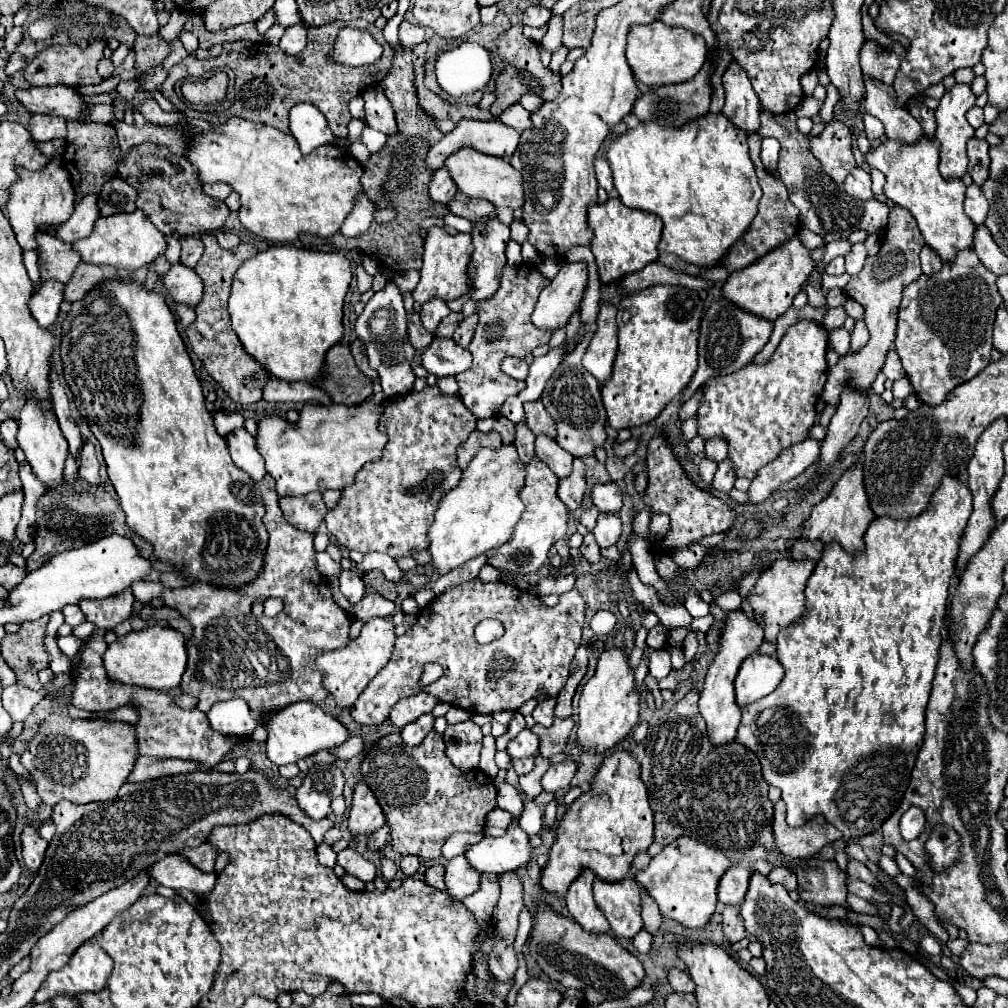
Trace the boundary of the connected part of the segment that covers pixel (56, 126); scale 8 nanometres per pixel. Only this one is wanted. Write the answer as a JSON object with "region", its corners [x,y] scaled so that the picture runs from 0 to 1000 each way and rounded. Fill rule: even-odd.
{"region":[[[32,113],[30,133],[36,141],[50,141],[54,137],[65,137],[65,119],[46,113]]]}

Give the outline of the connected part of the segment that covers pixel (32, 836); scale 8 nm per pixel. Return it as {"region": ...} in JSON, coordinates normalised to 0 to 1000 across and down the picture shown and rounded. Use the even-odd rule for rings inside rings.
{"region":[[[26,819],[22,825],[22,851],[28,863],[36,865],[40,861],[46,841],[48,841],[48,835],[38,827],[38,823],[32,819]]]}

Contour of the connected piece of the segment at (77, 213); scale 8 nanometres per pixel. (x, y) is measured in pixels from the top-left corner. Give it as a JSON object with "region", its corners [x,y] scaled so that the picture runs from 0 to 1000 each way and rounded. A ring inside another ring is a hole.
{"region":[[[85,192],[75,202],[73,212],[69,214],[69,218],[56,228],[56,234],[62,240],[73,240],[73,238],[85,236],[91,230],[93,220],[97,216],[99,216],[99,210],[95,208],[95,192]]]}

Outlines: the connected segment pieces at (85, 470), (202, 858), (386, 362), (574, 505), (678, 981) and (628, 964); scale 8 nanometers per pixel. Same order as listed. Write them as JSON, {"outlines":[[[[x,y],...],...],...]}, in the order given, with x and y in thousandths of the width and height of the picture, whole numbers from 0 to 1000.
{"outlines":[[[[85,438],[79,448],[79,472],[89,480],[97,480],[97,466],[99,458],[95,454],[95,444],[91,438]]],[[[202,835],[194,841],[187,841],[181,843],[181,847],[185,847],[185,851],[188,855],[192,855],[200,865],[212,865],[212,855],[214,855],[214,841],[208,835]]],[[[385,280],[377,290],[373,290],[367,300],[361,304],[361,310],[353,317],[353,331],[361,337],[367,363],[375,367],[379,377],[379,387],[385,395],[403,391],[409,387],[411,381],[411,369],[409,369],[409,357],[411,357],[411,345],[403,337],[403,308],[399,302],[399,290],[391,280]]],[[[569,454],[569,466],[563,474],[556,476],[556,482],[554,482],[554,494],[562,500],[562,504],[565,508],[573,506],[575,504],[575,498],[577,498],[577,492],[579,492],[579,486],[581,486],[581,474],[579,474],[579,458],[575,454]]],[[[673,960],[663,962],[663,974],[671,984],[688,984],[688,974],[683,964],[677,964]]],[[[536,897],[528,929],[530,931],[524,942],[528,948],[532,948],[532,954],[544,966],[544,970],[558,976],[560,980],[581,982],[583,996],[619,990],[621,984],[629,982],[641,968],[635,952],[625,946],[607,927],[581,925],[567,911],[552,909],[540,897]]]]}

